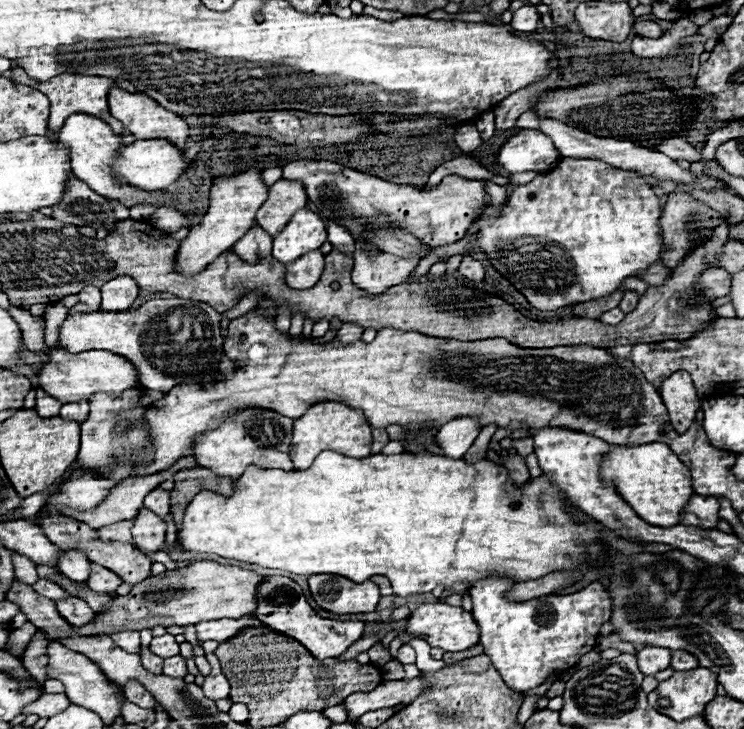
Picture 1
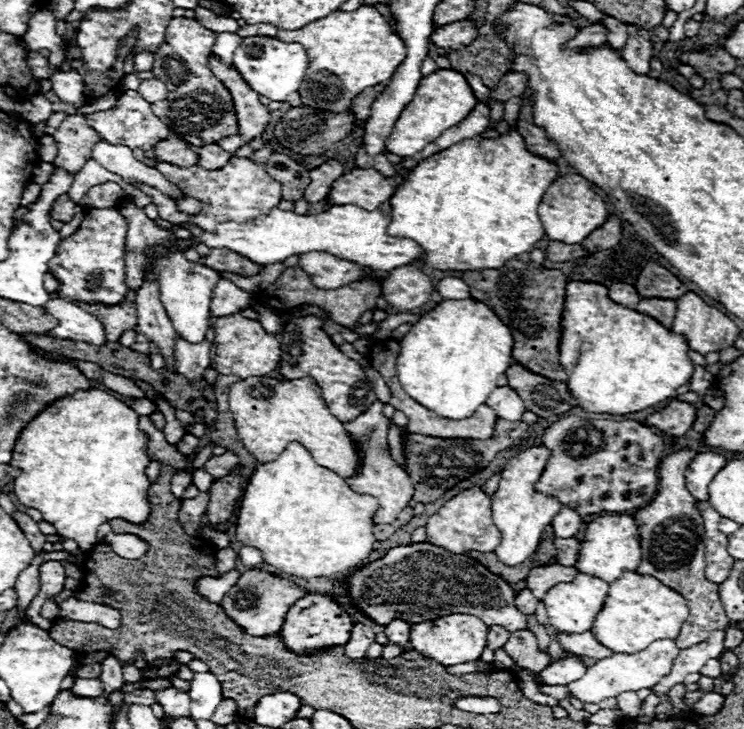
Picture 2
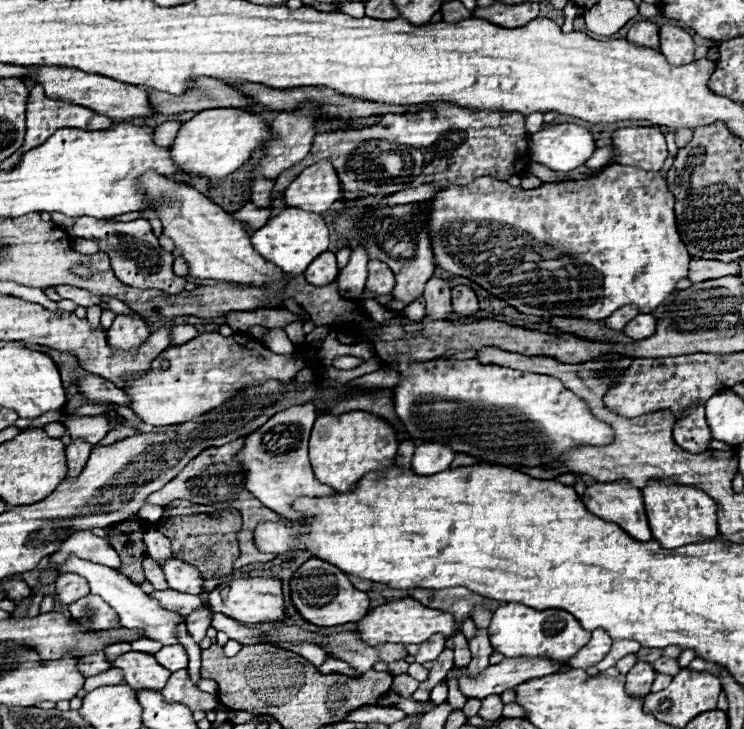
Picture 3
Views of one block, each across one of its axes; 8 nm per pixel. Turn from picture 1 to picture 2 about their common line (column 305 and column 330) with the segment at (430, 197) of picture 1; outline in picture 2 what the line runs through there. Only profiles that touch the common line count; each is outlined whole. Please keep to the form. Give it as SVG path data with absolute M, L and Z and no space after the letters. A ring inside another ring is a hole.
M322 164L314 170L310 170L310 186L304 190L304 200L306 202L320 202L328 196L330 186L336 178L344 174L342 164Z

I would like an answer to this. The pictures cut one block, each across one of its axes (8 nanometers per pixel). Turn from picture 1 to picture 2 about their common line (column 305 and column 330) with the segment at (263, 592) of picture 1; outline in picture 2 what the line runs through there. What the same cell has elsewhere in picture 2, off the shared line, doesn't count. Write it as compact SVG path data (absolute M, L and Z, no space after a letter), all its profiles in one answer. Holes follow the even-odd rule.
M306 594L300 598L286 614L284 626L278 632L284 638L284 644L294 652L308 652L308 650L320 650L330 646L344 646L350 640L352 632L352 618L340 608L340 604L326 594Z

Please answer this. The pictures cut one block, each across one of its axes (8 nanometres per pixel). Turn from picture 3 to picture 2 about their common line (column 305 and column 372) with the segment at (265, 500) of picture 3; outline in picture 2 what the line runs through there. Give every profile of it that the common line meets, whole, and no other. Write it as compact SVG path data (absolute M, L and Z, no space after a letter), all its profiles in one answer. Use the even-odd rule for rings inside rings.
M374 402L366 414L360 414L356 420L346 422L346 432L352 438L352 442L358 448L360 454L360 474L346 478L348 486L358 492L358 494L370 494L378 500L380 508L374 514L374 522L376 524L392 524L398 514L408 506L410 498L412 498L412 482L408 478L408 474L392 460L392 456L388 454L388 444L386 444L386 434L388 434L388 426L390 420L382 414L384 404L382 402Z

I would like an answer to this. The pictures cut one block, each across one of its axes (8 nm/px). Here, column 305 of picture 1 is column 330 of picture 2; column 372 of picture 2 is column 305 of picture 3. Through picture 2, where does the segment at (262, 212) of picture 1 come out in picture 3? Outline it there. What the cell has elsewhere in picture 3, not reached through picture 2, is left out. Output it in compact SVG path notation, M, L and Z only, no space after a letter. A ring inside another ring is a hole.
M316 162L288 186L284 200L290 208L304 208L322 214L340 200L340 192L342 186L332 162Z

